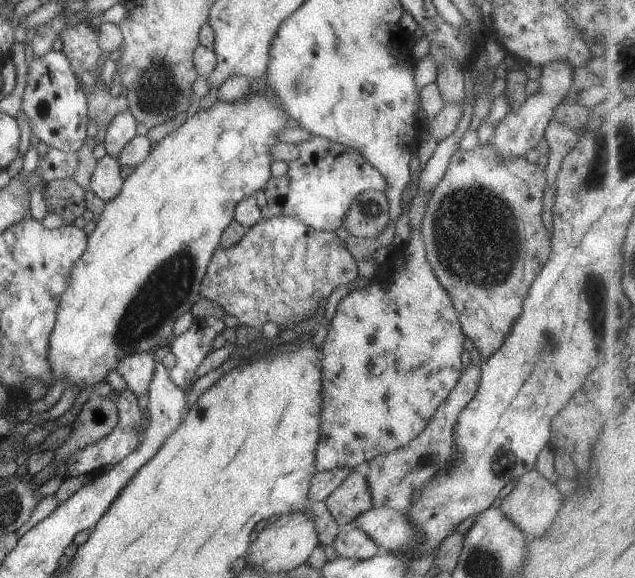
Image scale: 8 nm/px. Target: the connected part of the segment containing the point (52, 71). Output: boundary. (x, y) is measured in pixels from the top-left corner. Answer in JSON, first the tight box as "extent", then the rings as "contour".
{"extent":[21,50,89,152],"contour":[[[62,50],[48,51],[46,55],[32,59],[21,108],[28,116],[32,133],[50,148],[78,152],[85,145],[89,122],[87,87],[72,73],[70,59]]]}

